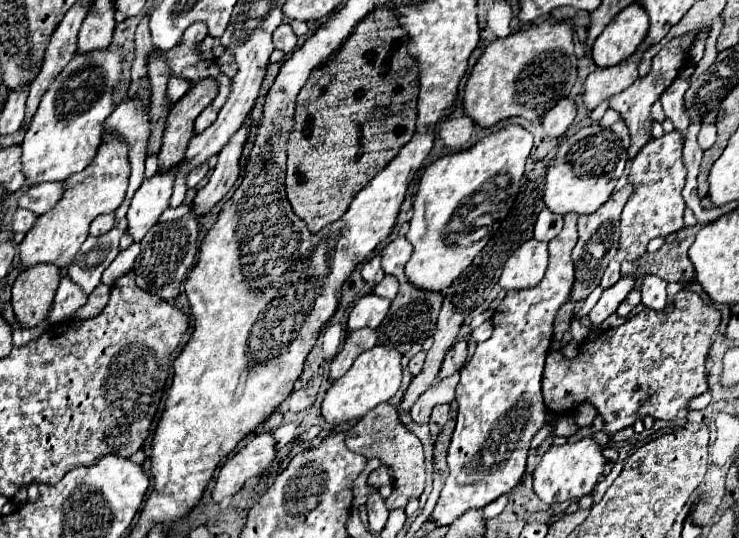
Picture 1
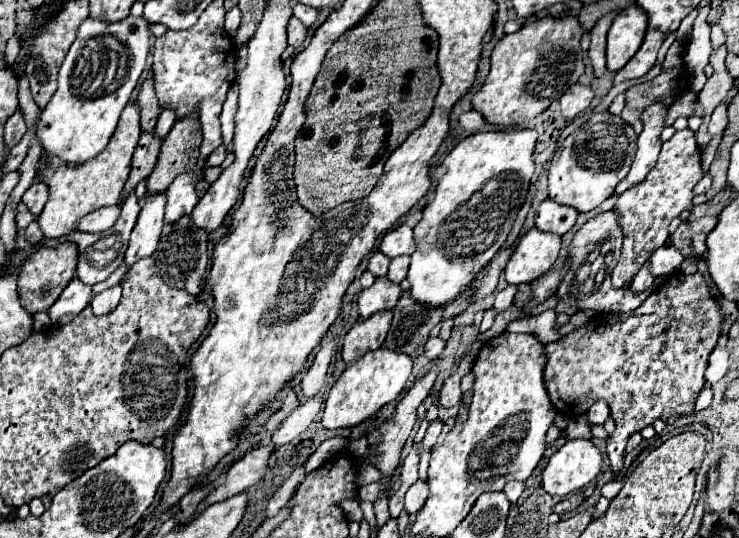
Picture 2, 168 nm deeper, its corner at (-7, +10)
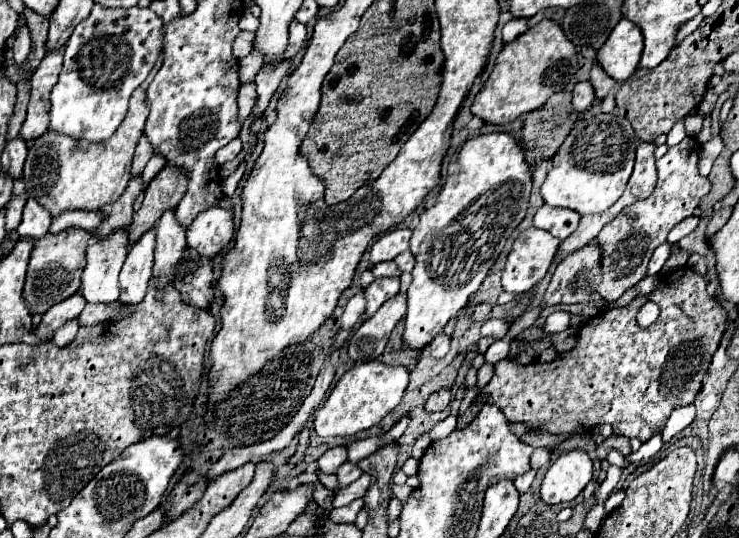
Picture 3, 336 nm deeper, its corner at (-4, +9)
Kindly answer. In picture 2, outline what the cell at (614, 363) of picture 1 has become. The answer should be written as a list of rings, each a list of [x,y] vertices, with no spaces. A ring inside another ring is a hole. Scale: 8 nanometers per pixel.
[[[676,274],[676,276],[668,276],[664,282],[664,286],[658,286],[648,298],[646,302],[636,308],[632,314],[594,314],[594,318],[580,326],[578,330],[562,336],[558,342],[552,342],[552,344],[546,344],[544,352],[546,352],[546,368],[544,368],[544,384],[546,384],[546,392],[550,394],[550,402],[560,410],[560,412],[566,412],[566,416],[572,416],[576,418],[578,414],[586,414],[588,412],[588,406],[592,406],[594,402],[598,400],[606,400],[612,408],[612,418],[616,422],[616,430],[614,434],[608,438],[608,458],[610,458],[610,466],[612,466],[612,474],[618,476],[622,470],[624,470],[624,456],[626,456],[626,444],[628,444],[628,438],[634,434],[634,432],[640,432],[642,428],[650,426],[656,418],[660,420],[668,420],[670,416],[674,414],[682,414],[682,416],[688,416],[694,412],[694,404],[696,404],[696,398],[704,386],[704,372],[706,372],[706,366],[708,366],[708,356],[712,352],[712,348],[716,346],[718,342],[718,336],[720,336],[720,314],[718,314],[718,304],[716,300],[712,298],[702,274]]]

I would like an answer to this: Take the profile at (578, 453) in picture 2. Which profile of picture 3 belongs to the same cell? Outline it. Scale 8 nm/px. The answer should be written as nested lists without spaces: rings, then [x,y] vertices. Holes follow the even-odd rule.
[[[569,451],[555,459],[541,483],[541,499],[549,505],[573,501],[593,477],[593,463],[585,451]]]

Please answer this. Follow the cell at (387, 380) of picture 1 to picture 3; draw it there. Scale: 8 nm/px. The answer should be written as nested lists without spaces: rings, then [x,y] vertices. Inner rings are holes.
[[[375,359],[371,363],[353,365],[333,387],[323,407],[315,413],[315,431],[319,437],[345,437],[377,425],[391,409],[395,409],[409,383],[409,371],[403,365],[385,365]]]

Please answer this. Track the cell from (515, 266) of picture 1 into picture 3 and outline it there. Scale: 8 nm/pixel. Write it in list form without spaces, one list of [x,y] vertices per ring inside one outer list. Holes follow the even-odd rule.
[[[529,227],[513,243],[503,269],[503,289],[509,293],[527,293],[535,283],[539,283],[557,249],[559,239],[549,231]]]

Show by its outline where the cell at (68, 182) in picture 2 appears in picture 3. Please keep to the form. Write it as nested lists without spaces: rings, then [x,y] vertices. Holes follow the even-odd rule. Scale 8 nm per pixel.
[[[135,89],[129,99],[129,111],[119,125],[119,129],[109,137],[109,141],[103,141],[103,145],[87,145],[85,141],[71,141],[69,137],[59,137],[57,133],[43,133],[35,145],[29,149],[23,179],[27,183],[27,195],[37,199],[45,209],[49,209],[51,217],[57,217],[65,209],[81,209],[81,211],[99,211],[103,205],[113,203],[121,197],[123,189],[127,187],[131,179],[131,161],[135,145],[143,133],[147,119],[147,97],[143,89]]]

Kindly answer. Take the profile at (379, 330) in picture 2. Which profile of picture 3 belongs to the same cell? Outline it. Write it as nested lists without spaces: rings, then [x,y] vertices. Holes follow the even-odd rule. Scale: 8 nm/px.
[[[403,293],[395,295],[395,299],[385,301],[381,309],[373,317],[363,321],[361,327],[351,335],[347,345],[349,359],[355,363],[377,359],[383,353],[393,327],[401,317],[405,317],[405,311],[407,305]]]

